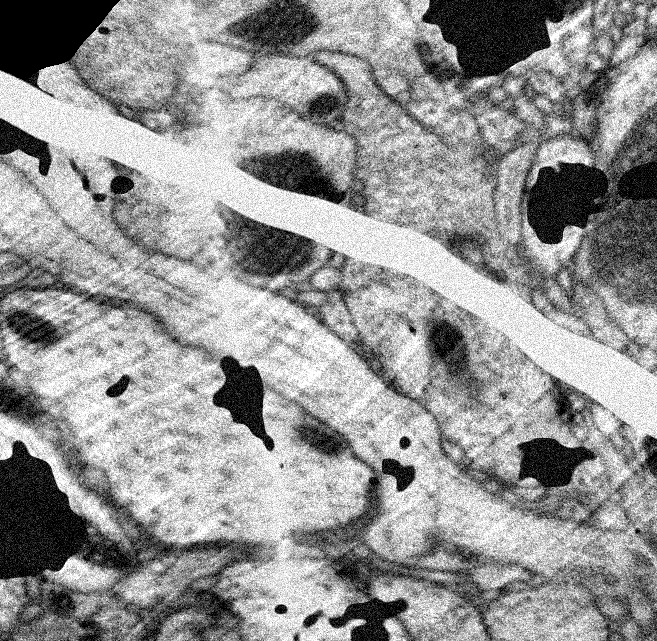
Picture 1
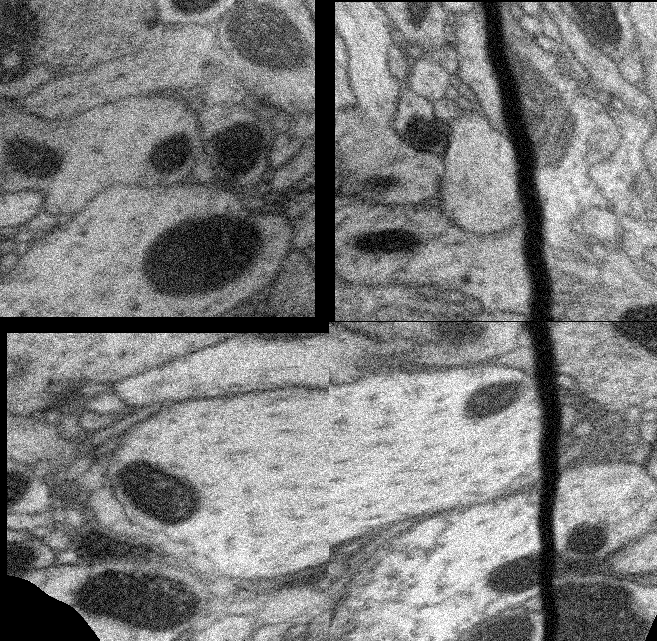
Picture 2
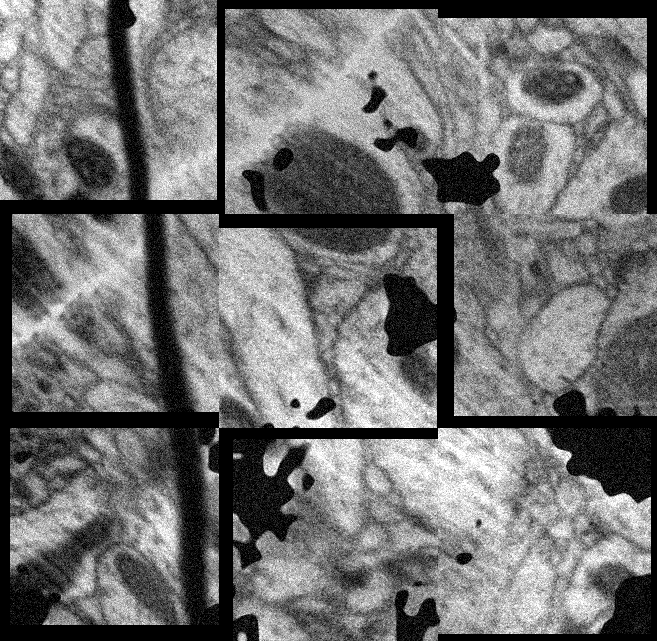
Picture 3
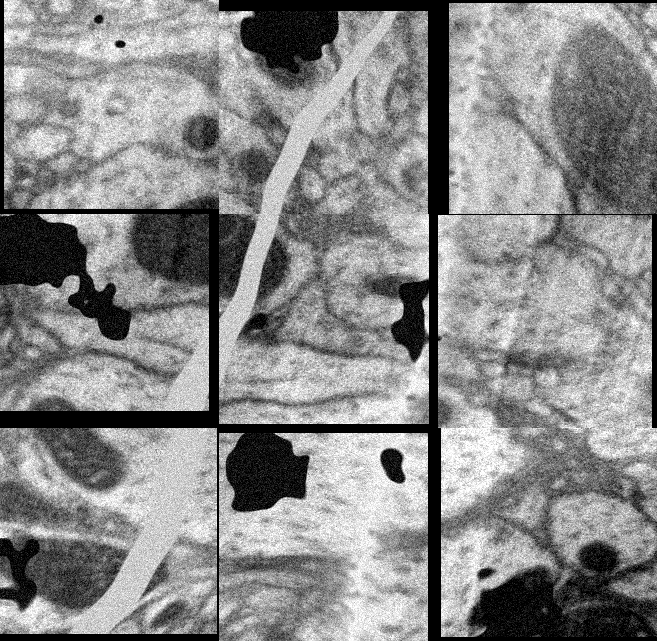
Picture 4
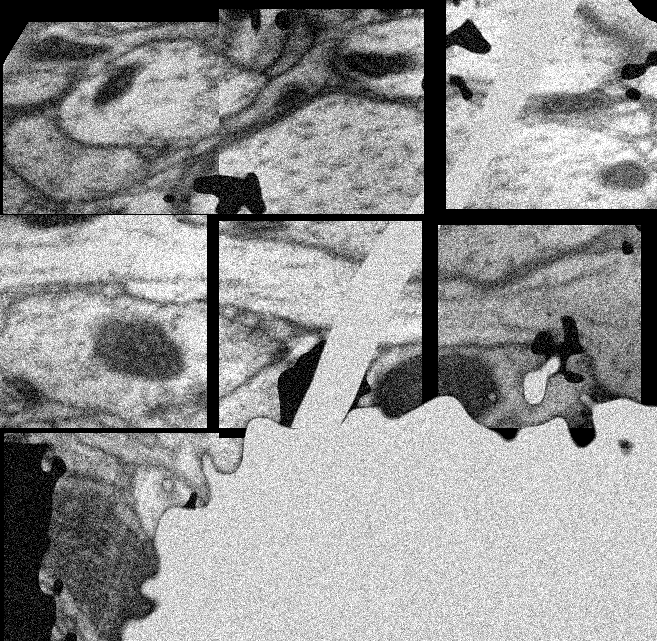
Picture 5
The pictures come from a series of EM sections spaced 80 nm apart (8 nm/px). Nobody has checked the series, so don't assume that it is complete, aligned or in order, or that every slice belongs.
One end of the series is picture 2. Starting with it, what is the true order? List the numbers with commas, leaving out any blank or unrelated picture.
2, 4, 3, 1, 5

